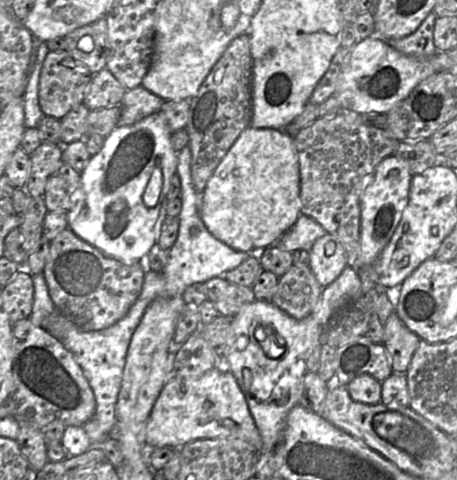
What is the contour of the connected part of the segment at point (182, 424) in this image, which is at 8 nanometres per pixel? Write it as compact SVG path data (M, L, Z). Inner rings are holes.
M214 367L199 378L169 378L151 410L146 426L147 445L177 449L197 439L243 440L252 445L259 456L262 447L261 435L250 413L245 395L230 370L220 371Z

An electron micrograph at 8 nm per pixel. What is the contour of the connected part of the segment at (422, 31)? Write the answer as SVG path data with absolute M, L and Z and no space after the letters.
M431 11L417 30L406 37L396 38L396 41L382 38L379 34L375 35L404 55L412 57L432 57L437 51L433 41L434 23L437 17L435 12Z

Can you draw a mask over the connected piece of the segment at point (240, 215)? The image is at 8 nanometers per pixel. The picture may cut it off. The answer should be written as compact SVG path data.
M248 126L231 146L204 189L201 218L206 229L234 250L249 252L274 244L300 215L300 171L294 138L283 129Z

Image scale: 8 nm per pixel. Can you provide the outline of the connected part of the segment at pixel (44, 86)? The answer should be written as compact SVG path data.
M66 50L49 51L41 68L38 87L39 106L43 114L60 120L71 109L83 103L93 75Z

